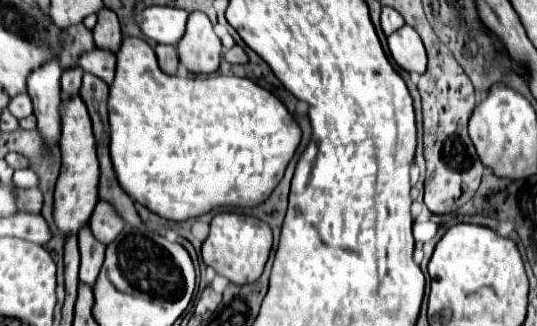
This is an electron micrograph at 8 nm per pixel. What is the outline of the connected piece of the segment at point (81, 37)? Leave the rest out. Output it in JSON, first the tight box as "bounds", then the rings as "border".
{"bounds":[61,23,95,69],"border":[[[79,23],[79,25],[71,25],[69,29],[65,29],[65,39],[63,39],[63,51],[61,51],[61,69],[71,69],[77,65],[79,57],[87,51],[93,51],[95,43],[93,43],[93,35],[91,31]]]}

